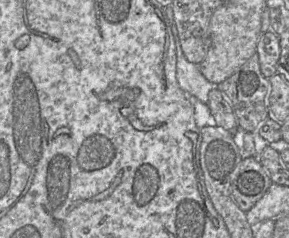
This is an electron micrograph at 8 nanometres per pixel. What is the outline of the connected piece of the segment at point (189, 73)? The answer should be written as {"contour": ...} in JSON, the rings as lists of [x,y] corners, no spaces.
{"contour":[[[176,32],[175,44],[176,77],[179,87],[186,95],[195,99],[195,101],[207,104],[209,93],[215,86],[204,77],[199,69],[199,65],[190,63],[185,58]]]}

